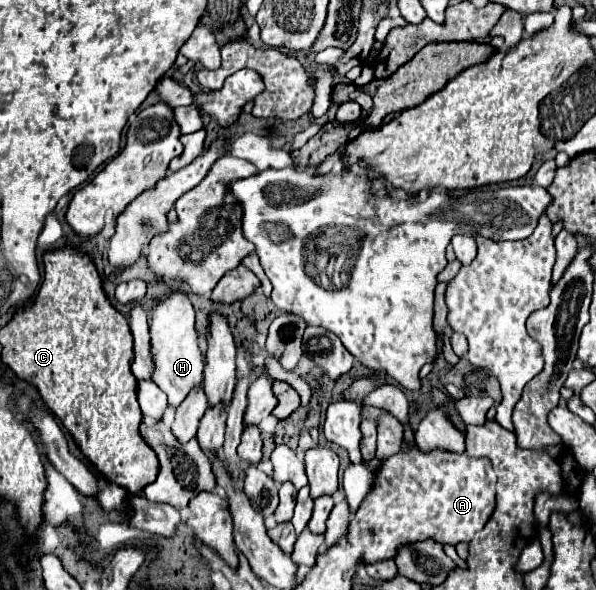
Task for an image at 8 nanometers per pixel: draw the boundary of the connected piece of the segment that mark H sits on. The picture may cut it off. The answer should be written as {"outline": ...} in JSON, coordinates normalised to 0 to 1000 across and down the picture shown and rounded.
{"outline":[[[290,490],[277,507],[270,507],[253,524],[250,564],[253,564],[253,605],[260,619],[253,646],[280,666],[284,686],[297,690],[310,676],[310,669],[317,669],[317,663],[331,656],[331,649],[337,649],[341,642],[341,598],[331,581],[327,527],[314,497]]]}

